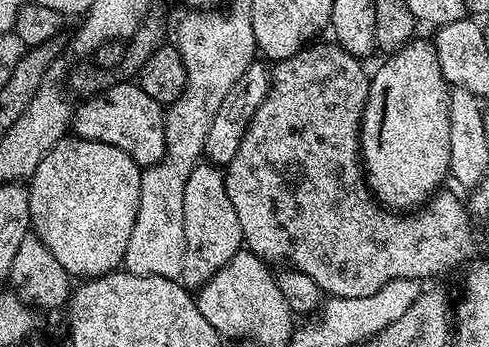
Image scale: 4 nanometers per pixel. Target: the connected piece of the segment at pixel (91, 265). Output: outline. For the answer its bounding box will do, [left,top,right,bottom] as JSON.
[29,139,142,278]

